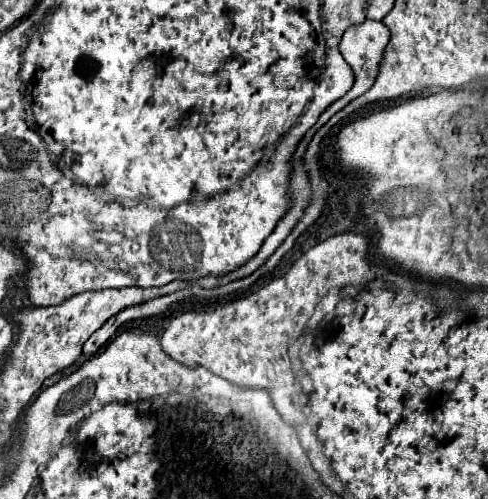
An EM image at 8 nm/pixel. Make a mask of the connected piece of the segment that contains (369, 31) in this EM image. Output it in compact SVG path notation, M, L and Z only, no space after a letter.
M366 19L364 23L360 23L360 25L352 25L352 27L348 27L348 31L344 31L344 37L342 37L342 43L340 43L340 51L342 51L342 55L344 55L344 59L346 59L346 63L352 67L352 71L354 71L354 77L356 77L356 81L354 81L354 85L352 85L352 91L348 91L344 97L340 97L338 101L334 101L320 117L318 117L318 121L316 121L316 125L304 135L304 139L300 141L300 145L298 145L298 149L296 149L296 153L292 155L292 161L294 161L294 165L298 165L300 163L300 157L302 157L302 153L304 153L304 149L306 149L306 145L308 145L308 141L312 139L312 135L334 115L334 113L338 113L342 107L346 107L352 99L356 99L358 95L362 95L364 91L368 91L368 87L372 85L372 79L376 77L376 67L378 67L378 63L380 63L380 53L384 51L384 47L386 47L386 43L388 43L388 39L390 39L390 31L388 31L388 27L382 23L382 21L372 21L372 19Z

